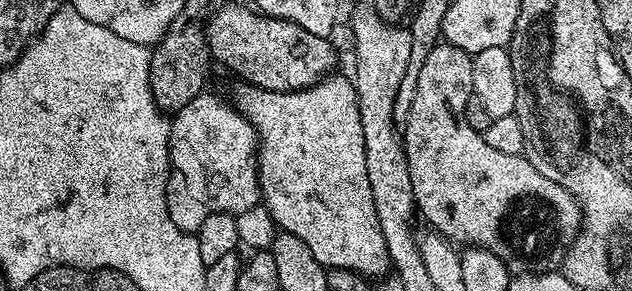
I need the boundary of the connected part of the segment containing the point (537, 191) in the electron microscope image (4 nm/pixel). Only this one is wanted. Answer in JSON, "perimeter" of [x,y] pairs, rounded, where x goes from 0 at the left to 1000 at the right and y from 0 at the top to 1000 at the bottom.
{"perimeter":[[[696,148],[691,151],[688,162],[685,162],[685,175],[680,179],[677,192],[674,192],[674,213],[668,220],[666,234],[666,258],[661,261],[661,289],[660,289],[660,326],[650,351],[642,364],[644,375],[644,433],[636,433],[634,443],[634,481],[642,509],[644,519],[644,557],[647,560],[647,601],[653,615],[653,656],[657,670],[657,701],[660,708],[661,729],[666,735],[668,756],[669,746],[672,756],[677,759],[680,784],[687,790],[687,797],[693,801],[698,814],[706,814],[709,828],[715,835],[725,835],[728,845],[733,849],[756,849],[761,856],[771,856],[775,863],[780,876],[786,876],[793,887],[793,893],[801,904],[802,921],[810,931],[821,931],[826,928],[829,918],[826,911],[834,911],[842,897],[842,914],[847,918],[859,918],[864,911],[859,911],[866,897],[866,866],[870,863],[872,842],[884,838],[891,842],[889,849],[902,845],[903,832],[910,825],[911,814],[916,811],[916,794],[919,784],[919,722],[916,711],[916,694],[910,687],[908,670],[905,670],[900,656],[894,656],[894,643],[888,643],[881,629],[875,629],[875,615],[862,615],[862,601],[856,601],[856,588],[850,588],[850,574],[843,574],[843,560],[837,560],[832,546],[832,540],[823,533],[820,540],[801,540],[793,519],[783,515],[780,505],[774,505],[774,491],[767,491],[767,478],[764,474],[764,464],[761,457],[756,457],[755,450],[748,450],[748,436],[742,436],[742,423],[736,409],[736,381],[739,375],[739,357],[742,354],[742,340],[748,326],[748,216],[745,213],[747,186],[737,182],[736,175],[729,175],[726,162],[717,162],[715,155],[706,151],[706,148]]]}

